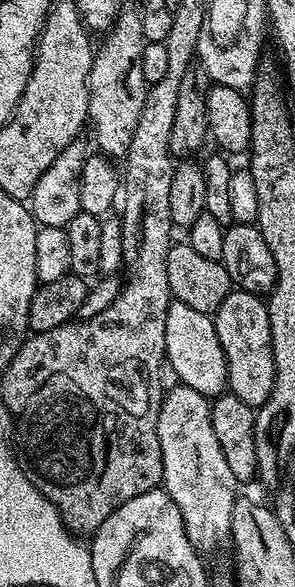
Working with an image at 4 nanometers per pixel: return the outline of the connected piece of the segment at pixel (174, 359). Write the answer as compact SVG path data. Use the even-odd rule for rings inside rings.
M170 302L167 309L167 333L165 334L165 358L167 367L177 374L176 382L189 386L206 397L216 397L226 390L227 357L223 345L219 345L219 333L215 333L213 315L199 313L191 305Z

